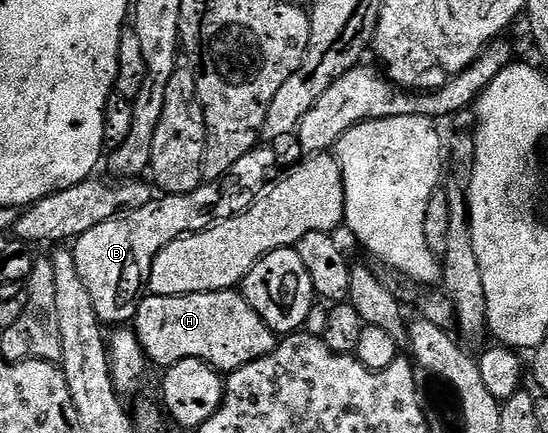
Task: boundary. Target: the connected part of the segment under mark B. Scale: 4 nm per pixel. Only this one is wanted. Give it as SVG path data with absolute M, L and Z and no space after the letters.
M263 149L251 151L246 153L246 157L241 157L238 165L234 165L234 169L227 175L205 182L194 189L194 193L161 194L153 198L150 205L142 205L142 209L102 221L102 225L94 225L90 233L78 236L71 253L78 265L78 274L90 289L94 313L100 318L101 324L131 324L135 320L138 305L146 294L154 257L158 257L158 253L166 249L170 241L193 232L205 231L247 210L269 186L268 170L271 167L270 152Z

